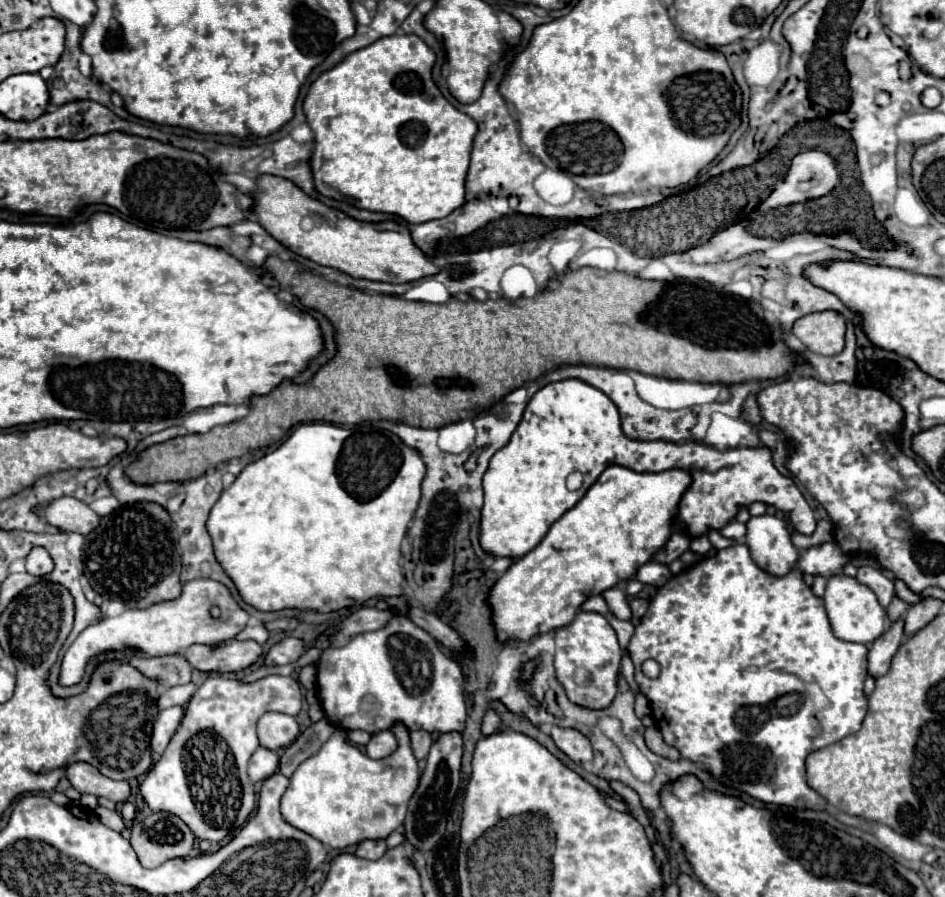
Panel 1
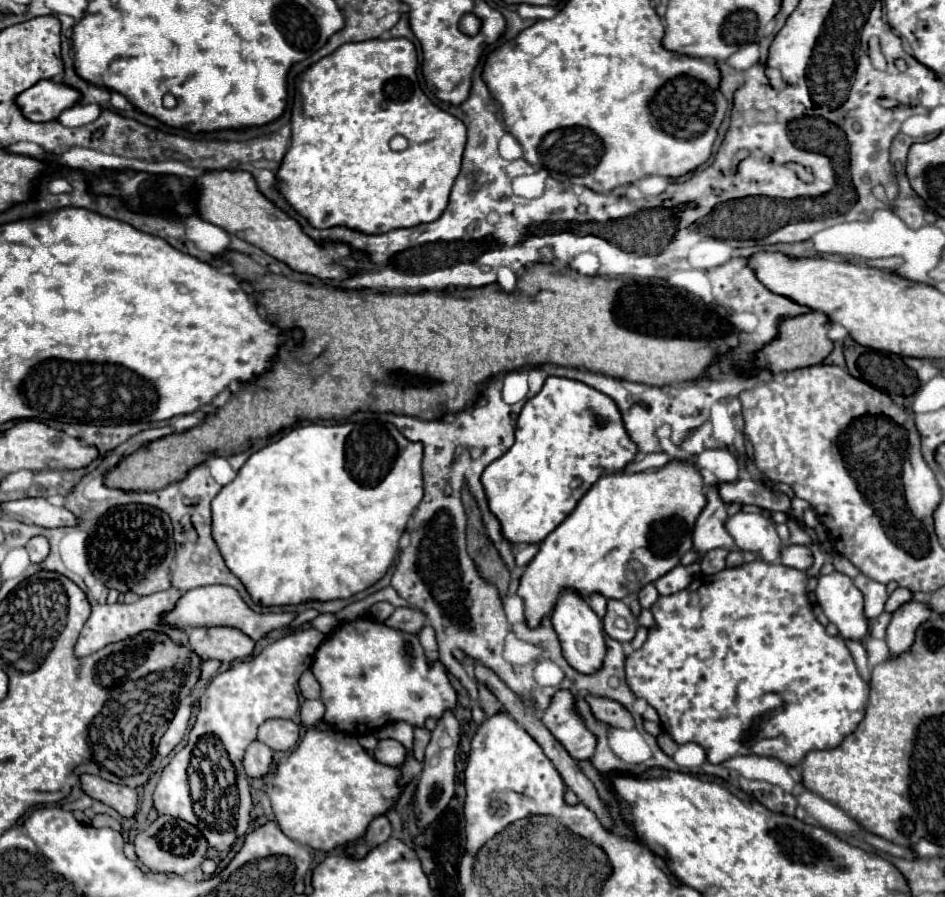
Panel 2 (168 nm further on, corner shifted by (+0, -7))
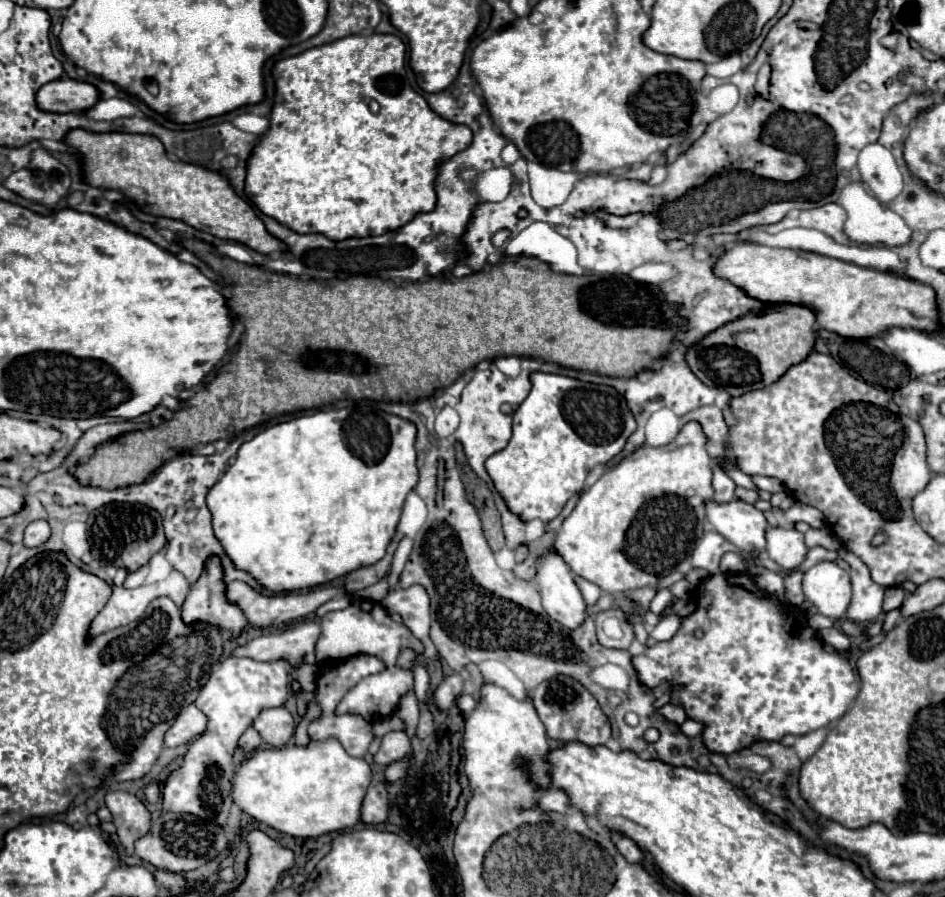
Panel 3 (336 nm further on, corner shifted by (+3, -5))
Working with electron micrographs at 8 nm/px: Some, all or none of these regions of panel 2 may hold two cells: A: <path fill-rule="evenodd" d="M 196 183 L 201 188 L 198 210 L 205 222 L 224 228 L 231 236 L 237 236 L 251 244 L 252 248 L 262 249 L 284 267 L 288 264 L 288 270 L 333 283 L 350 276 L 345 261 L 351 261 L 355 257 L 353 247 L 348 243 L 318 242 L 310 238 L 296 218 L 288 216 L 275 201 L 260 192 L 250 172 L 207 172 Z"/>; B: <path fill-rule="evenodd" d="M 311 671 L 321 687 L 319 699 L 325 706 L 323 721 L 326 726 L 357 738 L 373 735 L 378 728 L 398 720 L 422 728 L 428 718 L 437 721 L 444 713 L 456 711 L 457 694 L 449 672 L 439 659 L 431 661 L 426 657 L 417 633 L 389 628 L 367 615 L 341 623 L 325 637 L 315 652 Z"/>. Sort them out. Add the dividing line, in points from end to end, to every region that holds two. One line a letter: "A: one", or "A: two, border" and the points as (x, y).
A: one
B: one

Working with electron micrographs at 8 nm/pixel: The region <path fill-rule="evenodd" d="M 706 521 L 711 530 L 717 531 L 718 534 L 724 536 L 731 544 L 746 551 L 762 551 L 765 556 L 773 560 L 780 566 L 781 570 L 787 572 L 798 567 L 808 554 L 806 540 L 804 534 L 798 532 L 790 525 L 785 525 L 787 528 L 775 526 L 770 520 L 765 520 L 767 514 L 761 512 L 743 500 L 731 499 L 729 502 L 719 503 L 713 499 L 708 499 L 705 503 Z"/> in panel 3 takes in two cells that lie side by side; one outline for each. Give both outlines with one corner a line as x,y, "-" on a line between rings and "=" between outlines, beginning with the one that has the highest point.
708,499
704,504
711,530
717,531
737,548
765,552
765,532
771,524
770,520
765,520
767,514
743,500
719,503
=
771,523
767,527
765,556
776,562
781,570
789,572
805,561
808,548
802,532
790,525
785,526
787,528

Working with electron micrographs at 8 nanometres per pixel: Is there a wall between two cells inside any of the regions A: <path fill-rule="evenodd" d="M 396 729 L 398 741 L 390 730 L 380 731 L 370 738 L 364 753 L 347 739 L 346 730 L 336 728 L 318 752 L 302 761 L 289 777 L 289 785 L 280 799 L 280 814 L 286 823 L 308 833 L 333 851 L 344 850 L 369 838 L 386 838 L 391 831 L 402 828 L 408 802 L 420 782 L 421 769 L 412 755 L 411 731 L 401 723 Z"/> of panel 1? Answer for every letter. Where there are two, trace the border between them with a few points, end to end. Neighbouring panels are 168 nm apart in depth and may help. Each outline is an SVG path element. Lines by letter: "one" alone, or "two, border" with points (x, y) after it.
A: two, border (397, 741), (397, 747), (390, 754), (382, 758), (372, 758), (365, 754)

